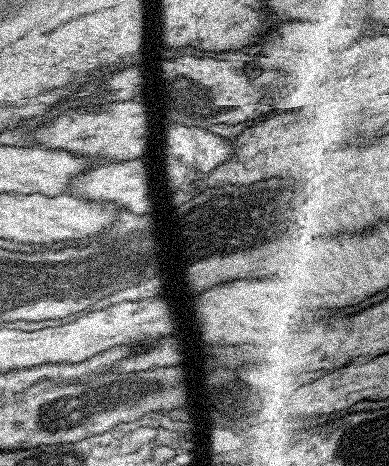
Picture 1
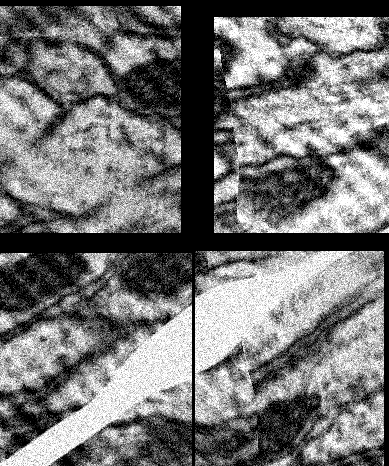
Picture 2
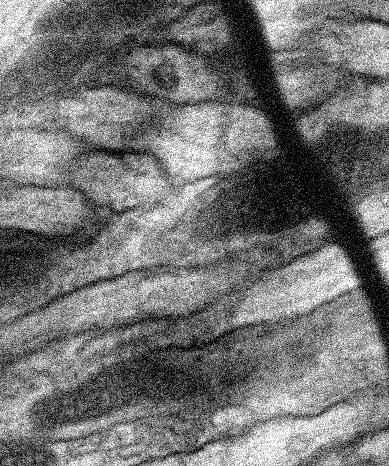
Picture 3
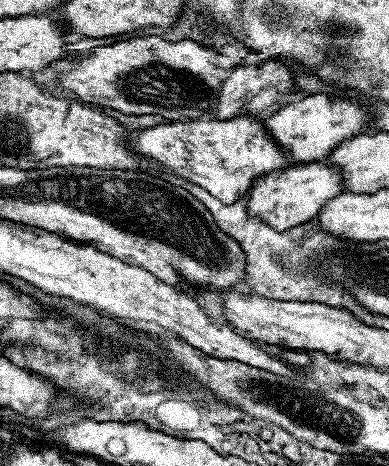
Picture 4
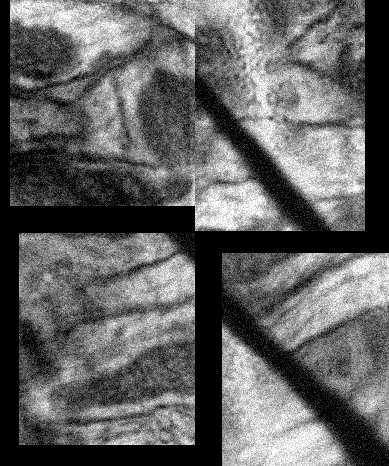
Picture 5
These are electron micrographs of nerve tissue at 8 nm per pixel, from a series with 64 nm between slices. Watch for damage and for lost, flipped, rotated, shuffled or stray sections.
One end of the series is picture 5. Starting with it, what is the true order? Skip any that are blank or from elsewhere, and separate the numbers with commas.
5, 3, 4, 1, 2

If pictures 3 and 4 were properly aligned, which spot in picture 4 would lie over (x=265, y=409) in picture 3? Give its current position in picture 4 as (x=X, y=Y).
(x=146, y=405)

